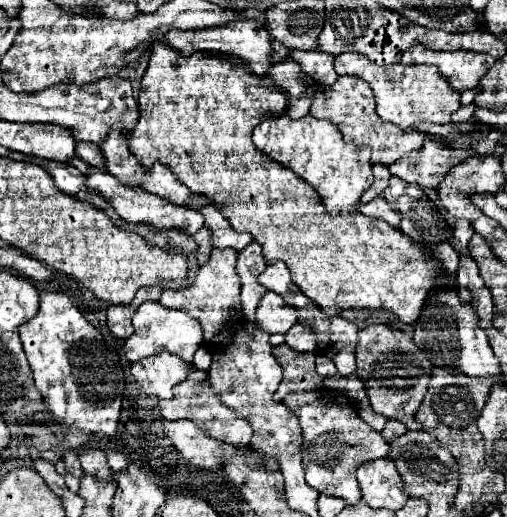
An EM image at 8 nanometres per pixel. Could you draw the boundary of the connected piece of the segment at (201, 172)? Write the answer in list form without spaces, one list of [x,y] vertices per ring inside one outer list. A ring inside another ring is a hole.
[[[155,40],[149,68],[141,80],[141,118],[129,136],[129,150],[141,166],[153,166],[155,162],[171,166],[177,180],[181,180],[181,184],[185,184],[193,194],[207,196],[221,210],[231,228],[249,232],[263,246],[267,264],[283,260],[291,270],[291,280],[321,310],[341,312],[347,308],[385,308],[405,324],[417,322],[429,294],[437,288],[449,286],[441,262],[429,252],[421,258],[421,244],[413,242],[385,220],[373,220],[363,216],[359,210],[341,214],[327,212],[313,186],[255,150],[255,144],[251,142],[253,128],[265,118],[283,114],[285,106],[287,98],[273,80],[249,74],[239,58],[211,56],[203,52],[181,58],[177,50]]]

